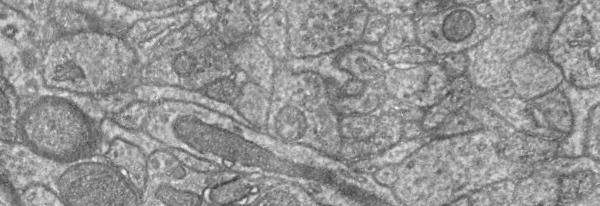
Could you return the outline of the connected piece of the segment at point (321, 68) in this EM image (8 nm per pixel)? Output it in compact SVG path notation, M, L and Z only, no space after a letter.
M339 49L314 57L295 58L289 56L284 64L293 73L307 71L317 73L325 81L332 81L339 89L342 89L348 81L354 78L350 72L337 65L337 59L344 50Z

